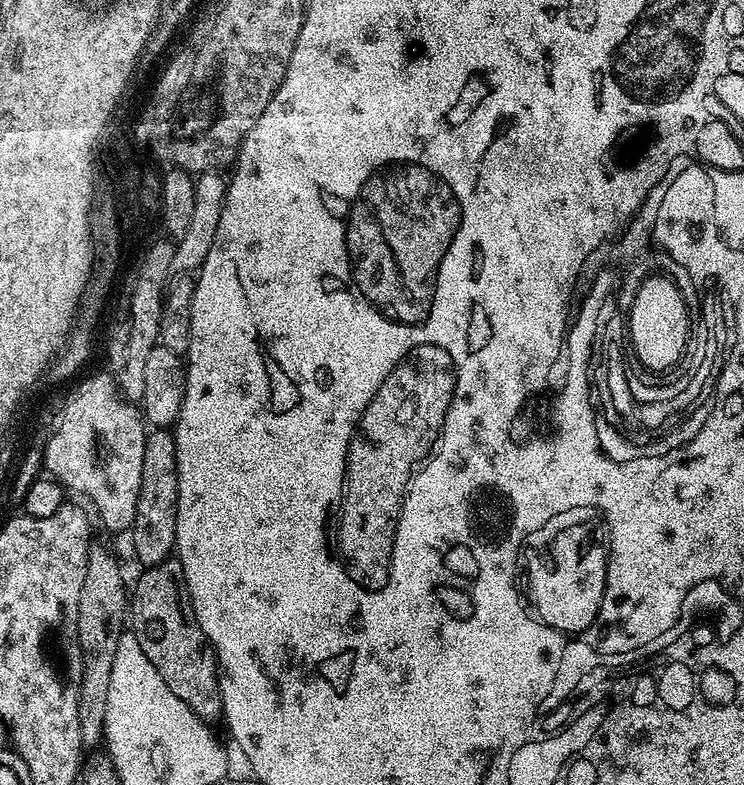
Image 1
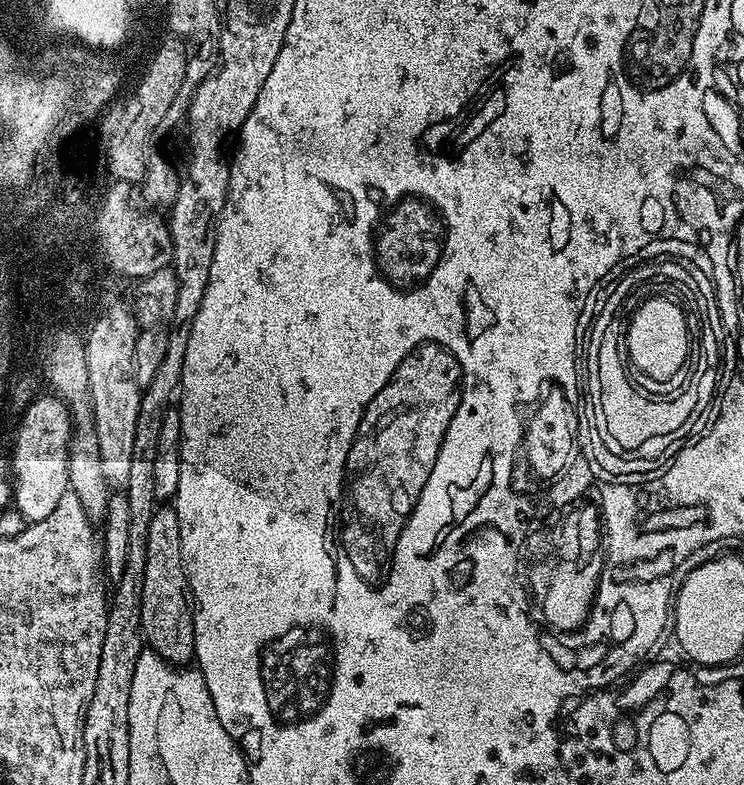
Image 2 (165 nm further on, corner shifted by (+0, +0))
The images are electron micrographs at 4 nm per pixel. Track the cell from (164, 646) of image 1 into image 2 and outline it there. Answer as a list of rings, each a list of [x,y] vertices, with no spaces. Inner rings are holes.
[[[160,506],[152,513],[150,530],[146,534],[146,570],[142,582],[142,606],[140,607],[140,631],[147,647],[157,652],[167,664],[188,666],[196,655],[194,646],[194,618],[192,591],[182,562],[182,534],[178,530],[178,514],[175,507]]]

